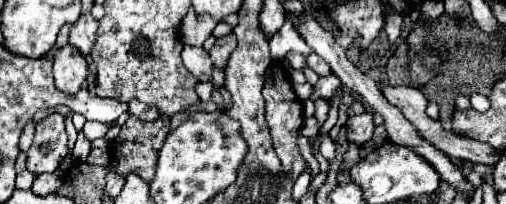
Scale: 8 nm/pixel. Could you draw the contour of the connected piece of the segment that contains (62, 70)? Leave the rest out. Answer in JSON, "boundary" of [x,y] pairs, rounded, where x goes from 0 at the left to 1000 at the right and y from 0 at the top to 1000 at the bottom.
{"boundary":[[[128,221],[105,270],[105,358],[109,417],[132,466],[148,466],[172,377],[172,309],[148,230]]]}

